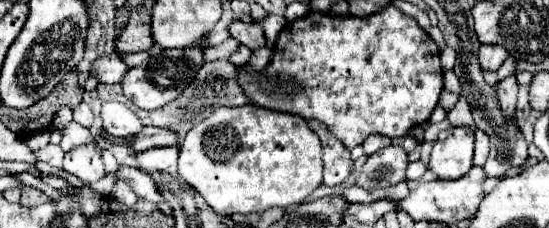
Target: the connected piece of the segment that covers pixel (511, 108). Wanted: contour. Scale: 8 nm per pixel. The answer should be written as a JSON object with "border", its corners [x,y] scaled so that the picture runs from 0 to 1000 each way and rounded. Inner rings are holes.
{"border":[[[934,333],[934,342],[920,342],[920,351],[909,360],[909,421],[905,421],[905,430],[909,430],[909,456],[913,456],[913,482],[916,482],[920,518],[927,518],[931,535],[934,535],[934,526],[942,535],[942,518],[938,518],[942,386],[945,386],[945,368],[942,368],[938,333]]]}

